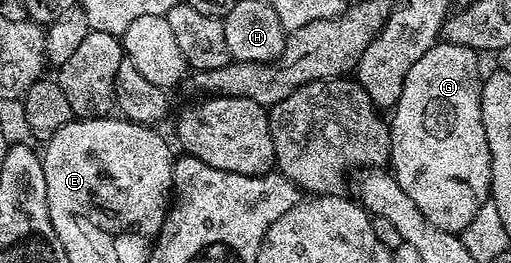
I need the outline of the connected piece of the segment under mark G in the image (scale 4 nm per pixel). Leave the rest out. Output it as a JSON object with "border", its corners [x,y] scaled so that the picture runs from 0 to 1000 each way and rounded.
{"border":[[[863,152],[855,171],[845,175],[836,198],[828,198],[828,217],[820,224],[804,259],[804,274],[796,274],[796,289],[789,304],[789,350],[781,365],[775,403],[767,407],[765,460],[761,464],[761,529],[765,532],[765,563],[761,567],[761,616],[765,620],[765,658],[775,677],[781,715],[789,715],[789,730],[796,730],[796,745],[804,745],[804,760],[812,760],[812,791],[820,791],[820,806],[828,806],[828,821],[836,821],[836,837],[843,837],[843,852],[851,852],[851,867],[867,867],[875,882],[900,894],[902,878],[914,867],[914,852],[922,852],[922,837],[930,837],[930,806],[937,806],[937,791],[949,768],[959,764],[961,726],[961,578],[953,563],[953,517],[945,502],[945,426],[941,422],[941,316],[945,308],[945,262],[933,240],[937,221],[935,194],[922,183],[906,183],[892,175],[881,160]]]}

